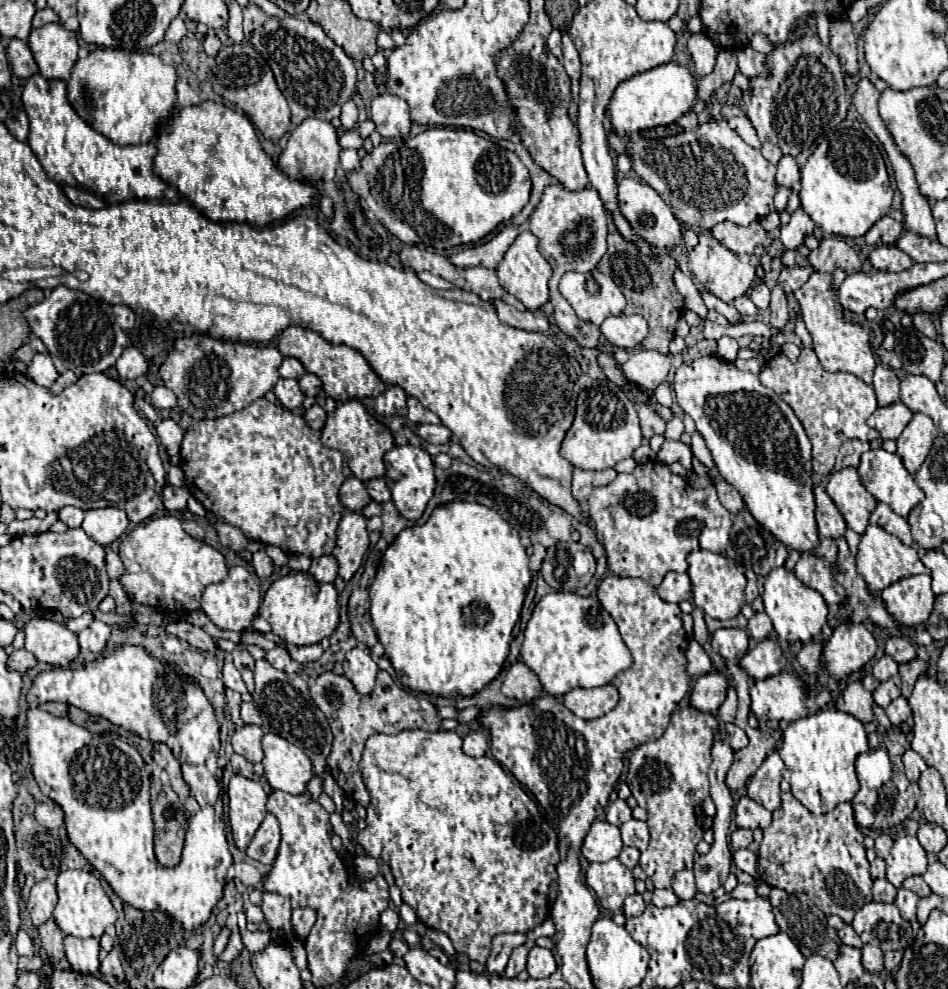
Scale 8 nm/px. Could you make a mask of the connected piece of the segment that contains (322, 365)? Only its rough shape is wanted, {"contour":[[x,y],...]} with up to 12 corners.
{"contour":[[291,325],[279,351],[317,375],[337,403],[375,397],[385,383],[365,357]]}

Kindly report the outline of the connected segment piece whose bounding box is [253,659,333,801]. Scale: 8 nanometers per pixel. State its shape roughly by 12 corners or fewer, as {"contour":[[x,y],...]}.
{"contour":[[265,659],[255,663],[253,703],[263,733],[305,751],[307,793],[323,793],[333,735],[307,683]]}

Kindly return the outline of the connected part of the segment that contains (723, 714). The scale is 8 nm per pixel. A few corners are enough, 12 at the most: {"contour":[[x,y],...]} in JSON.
{"contour":[[729,687],[719,707],[719,721],[733,723],[737,711],[735,689]]}

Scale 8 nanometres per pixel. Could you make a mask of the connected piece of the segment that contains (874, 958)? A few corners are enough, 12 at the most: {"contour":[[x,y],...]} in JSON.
{"contour":[[863,945],[863,967],[869,973],[883,971],[883,951]]}

